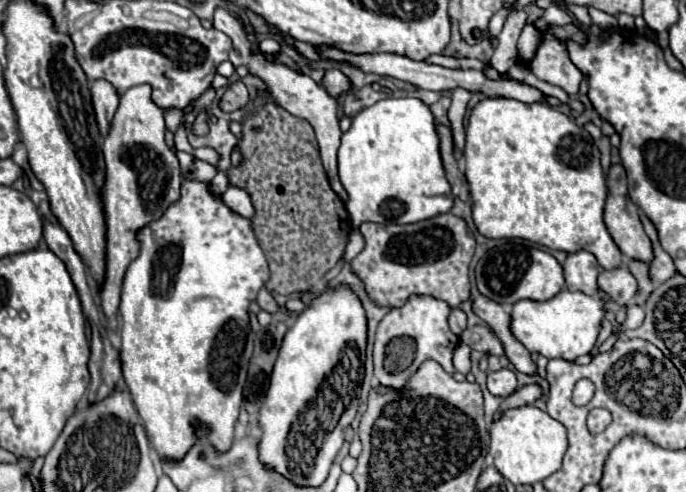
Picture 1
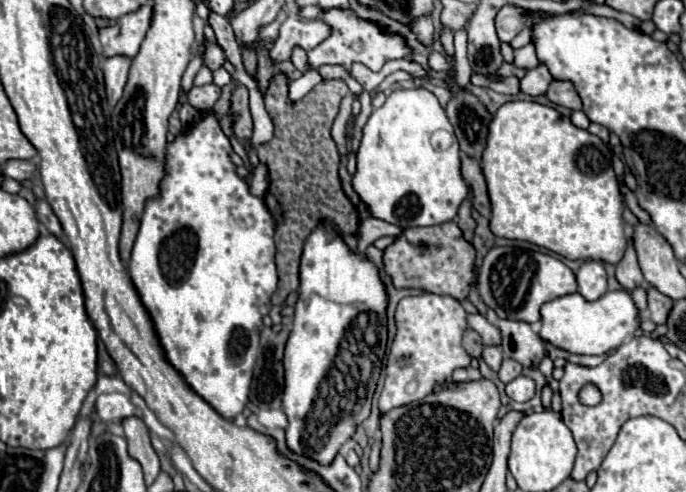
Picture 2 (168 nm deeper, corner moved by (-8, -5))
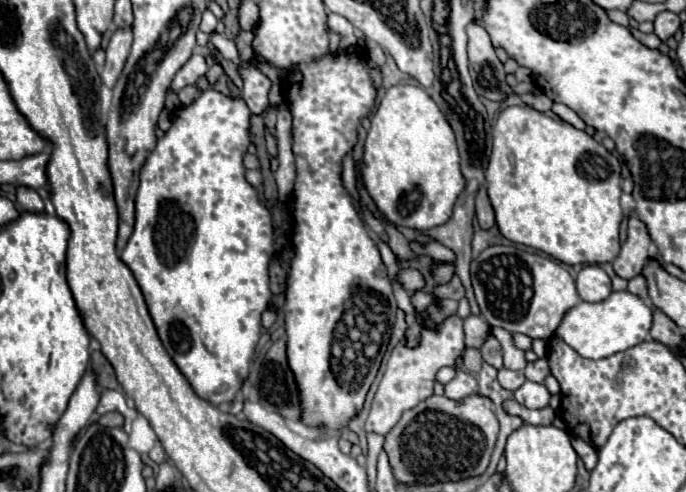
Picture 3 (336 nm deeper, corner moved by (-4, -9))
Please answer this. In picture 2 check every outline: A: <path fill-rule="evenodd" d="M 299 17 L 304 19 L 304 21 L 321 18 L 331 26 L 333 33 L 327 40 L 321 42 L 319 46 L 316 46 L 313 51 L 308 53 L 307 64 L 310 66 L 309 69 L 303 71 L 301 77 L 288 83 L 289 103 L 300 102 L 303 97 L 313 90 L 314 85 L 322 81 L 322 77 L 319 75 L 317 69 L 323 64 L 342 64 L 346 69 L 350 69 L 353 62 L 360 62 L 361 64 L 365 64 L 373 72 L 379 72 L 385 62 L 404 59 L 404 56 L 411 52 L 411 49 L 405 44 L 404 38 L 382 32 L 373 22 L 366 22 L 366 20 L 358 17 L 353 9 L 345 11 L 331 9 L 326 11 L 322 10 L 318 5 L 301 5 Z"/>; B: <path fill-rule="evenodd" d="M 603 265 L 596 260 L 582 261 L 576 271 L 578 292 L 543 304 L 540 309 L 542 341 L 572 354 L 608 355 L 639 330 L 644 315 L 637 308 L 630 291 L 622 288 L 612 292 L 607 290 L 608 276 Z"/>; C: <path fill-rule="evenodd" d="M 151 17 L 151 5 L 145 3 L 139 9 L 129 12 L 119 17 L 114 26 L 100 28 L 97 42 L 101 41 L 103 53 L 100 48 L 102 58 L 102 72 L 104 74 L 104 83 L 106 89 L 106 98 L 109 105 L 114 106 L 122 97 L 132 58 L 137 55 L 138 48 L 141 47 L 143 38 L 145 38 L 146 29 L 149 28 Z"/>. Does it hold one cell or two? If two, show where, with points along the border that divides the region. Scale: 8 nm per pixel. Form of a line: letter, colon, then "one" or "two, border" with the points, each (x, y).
A: one
B: two, border (607, 291), (593, 300), (586, 299), (577, 292)
C: two, border (103, 57), (122, 53), (131, 59)

